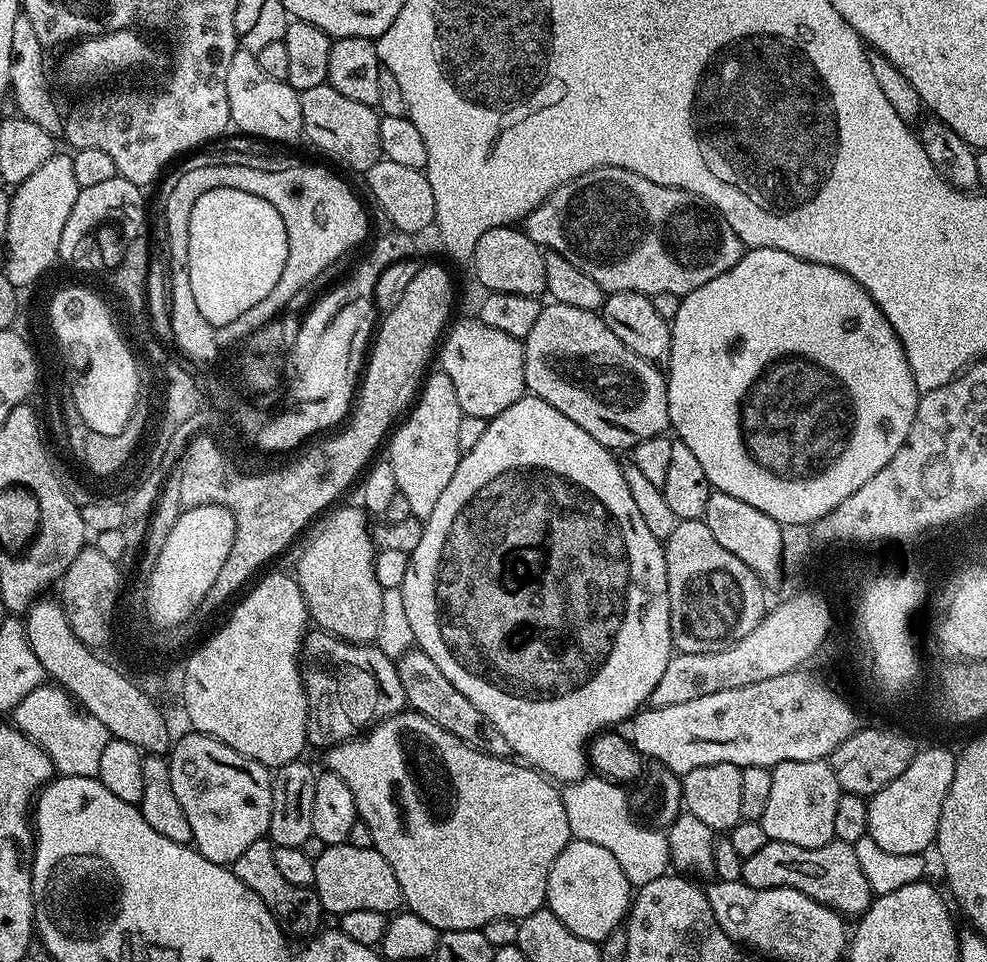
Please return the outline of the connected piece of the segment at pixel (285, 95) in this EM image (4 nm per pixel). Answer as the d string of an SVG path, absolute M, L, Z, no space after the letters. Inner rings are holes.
M237 50L230 58L230 70L226 70L226 98L230 102L230 121L246 136L259 136L261 140L300 140L302 126L302 102L300 93L288 85L287 80L270 78L260 69L255 55Z

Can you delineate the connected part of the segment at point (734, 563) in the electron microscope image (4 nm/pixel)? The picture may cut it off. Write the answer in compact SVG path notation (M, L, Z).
M682 520L664 544L670 634L677 653L702 654L746 638L764 617L766 588L755 571L719 544L704 520Z

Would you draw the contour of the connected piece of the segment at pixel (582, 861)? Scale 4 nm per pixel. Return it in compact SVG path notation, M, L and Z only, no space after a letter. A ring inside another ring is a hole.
M571 839L554 858L546 882L546 906L578 938L605 940L616 928L625 923L628 909L634 899L634 889L629 884L622 866L618 866L614 854L609 854L594 842Z

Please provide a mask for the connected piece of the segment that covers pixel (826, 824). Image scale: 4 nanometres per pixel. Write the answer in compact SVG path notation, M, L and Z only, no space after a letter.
M827 759L807 760L806 762L798 762L797 760L784 760L781 764L772 768L772 781L770 782L770 798L766 802L766 814L763 818L763 826L766 830L769 840L777 840L778 842L790 842L794 846L806 846L807 848L817 848L823 844L829 844L834 838L834 810L838 806L838 798L841 790L838 782L834 778L834 770L828 765Z

